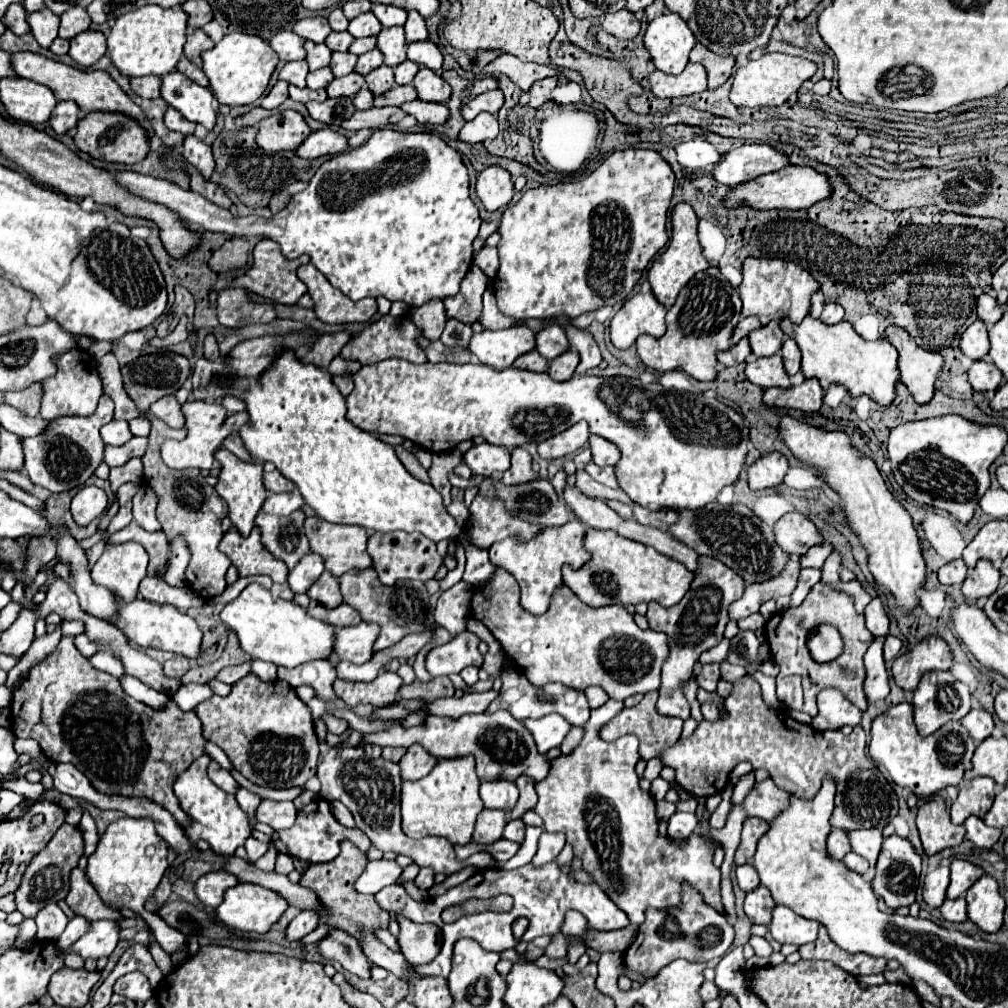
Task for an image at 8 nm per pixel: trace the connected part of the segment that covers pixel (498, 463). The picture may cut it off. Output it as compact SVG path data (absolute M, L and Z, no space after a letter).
M483 442L483 444L475 444L471 446L465 456L463 462L471 468L473 474L485 474L491 476L495 472L503 472L509 466L509 450Z

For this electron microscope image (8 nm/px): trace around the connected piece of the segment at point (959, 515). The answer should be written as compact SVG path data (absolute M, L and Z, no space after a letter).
M945 414L895 426L887 452L895 480L909 498L947 510L961 524L969 524L979 498L991 484L989 466L999 458L1005 444L1007 432L1003 426L983 426L957 414Z

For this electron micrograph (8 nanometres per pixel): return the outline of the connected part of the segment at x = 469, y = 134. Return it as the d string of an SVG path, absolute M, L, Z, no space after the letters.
M483 112L479 114L475 120L467 122L461 132L459 132L459 140L469 142L469 144L477 144L477 142L491 142L495 136L499 134L499 122L495 114Z

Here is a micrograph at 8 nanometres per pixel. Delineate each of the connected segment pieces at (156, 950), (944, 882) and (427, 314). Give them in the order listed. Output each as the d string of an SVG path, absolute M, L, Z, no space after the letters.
M149 930L149 938L151 938L151 942L149 942L149 950L151 950L151 954L153 954L153 960L157 962L157 966L161 968L161 972L163 974L169 974L171 970L173 970L173 962L171 962L171 956L159 946L159 942L155 940L155 936L153 936L153 932Z
M939 866L933 872L925 876L925 886L923 886L923 900L931 908L939 908L945 900L945 890L949 886L949 868Z
M431 300L425 306L411 310L411 320L423 330L423 334L429 340L439 340L439 336L445 328L445 322L447 322L443 301Z

